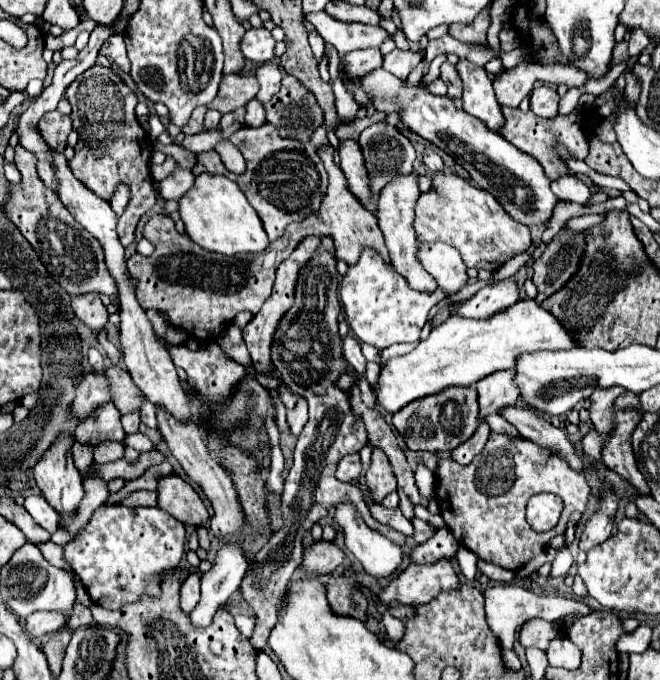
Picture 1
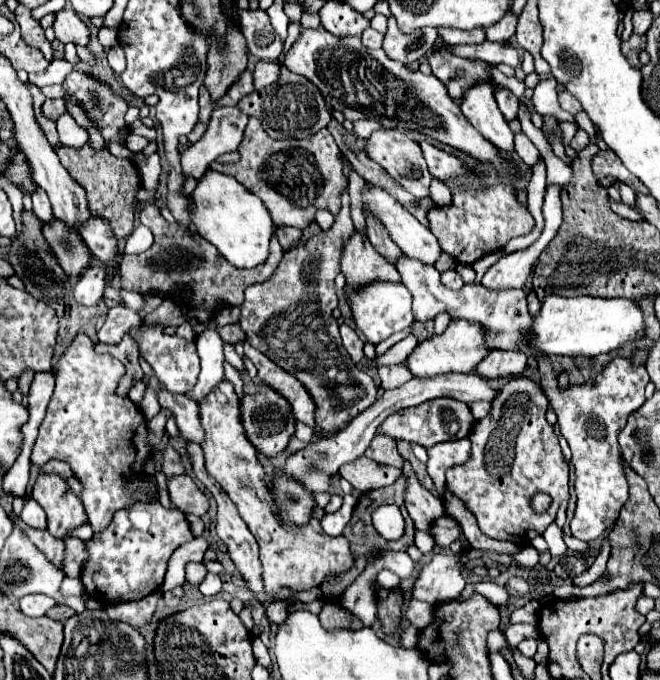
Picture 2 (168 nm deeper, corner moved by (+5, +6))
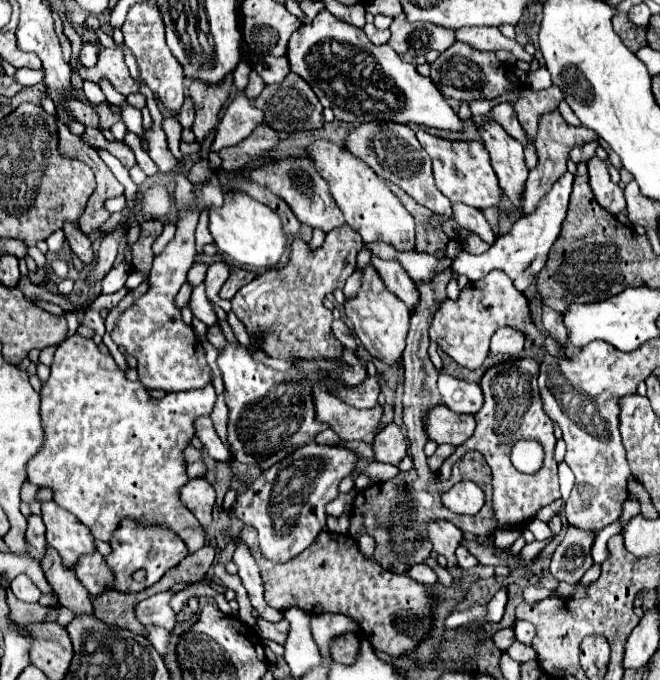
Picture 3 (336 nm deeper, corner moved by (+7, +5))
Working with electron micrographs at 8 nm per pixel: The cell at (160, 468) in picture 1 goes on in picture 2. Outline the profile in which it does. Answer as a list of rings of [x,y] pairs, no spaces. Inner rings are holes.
[[[166,446],[166,450],[162,452],[162,460],[160,460],[160,472],[168,478],[168,476],[176,476],[176,474],[184,474],[184,466],[180,462],[180,454],[172,448]]]

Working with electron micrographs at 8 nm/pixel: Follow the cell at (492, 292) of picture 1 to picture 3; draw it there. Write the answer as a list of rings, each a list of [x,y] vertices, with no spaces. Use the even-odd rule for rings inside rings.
[[[564,173],[550,189],[550,193],[546,193],[538,207],[534,209],[534,213],[530,213],[524,219],[518,219],[510,233],[500,235],[486,253],[480,255],[472,255],[472,253],[458,253],[458,257],[452,261],[452,269],[458,271],[460,275],[466,275],[470,281],[478,281],[482,277],[486,277],[492,269],[500,269],[504,271],[512,281],[514,287],[518,291],[526,291],[528,285],[534,281],[534,277],[538,275],[538,271],[544,267],[546,259],[548,259],[548,251],[554,245],[558,233],[560,233],[560,225],[566,217],[566,209],[568,209],[568,197],[572,193],[572,181],[574,175],[572,173]]]

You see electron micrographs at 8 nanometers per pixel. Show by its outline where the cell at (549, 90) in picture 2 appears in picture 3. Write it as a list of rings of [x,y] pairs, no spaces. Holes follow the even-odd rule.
[[[538,67],[534,73],[528,75],[528,87],[534,89],[534,91],[548,89],[550,85],[552,85],[552,81],[550,81],[550,73],[548,73],[544,67]]]

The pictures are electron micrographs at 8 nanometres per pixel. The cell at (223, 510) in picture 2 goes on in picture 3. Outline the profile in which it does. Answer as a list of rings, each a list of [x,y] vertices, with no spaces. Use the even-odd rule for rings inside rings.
[[[236,541],[234,563],[238,565],[238,577],[240,577],[242,585],[244,585],[244,589],[248,591],[250,603],[258,611],[258,617],[262,617],[266,621],[272,621],[272,623],[280,621],[284,615],[278,609],[268,607],[268,603],[264,601],[264,587],[262,587],[262,579],[260,579],[260,573],[258,573],[256,559],[248,551],[248,547],[244,543],[240,543],[240,541]]]

